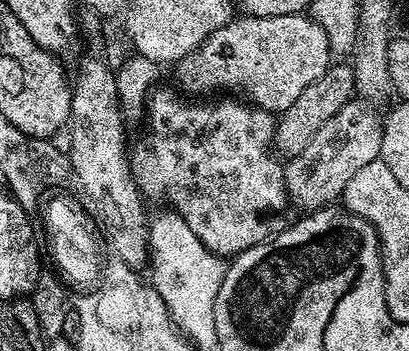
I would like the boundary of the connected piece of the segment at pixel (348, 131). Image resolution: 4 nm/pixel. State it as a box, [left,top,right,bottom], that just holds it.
[286,101,383,212]

